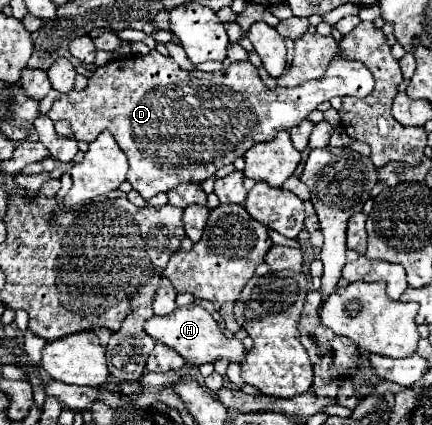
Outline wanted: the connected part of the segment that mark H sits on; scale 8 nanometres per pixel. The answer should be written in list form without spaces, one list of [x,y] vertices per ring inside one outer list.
[[[187,305],[187,307],[177,307],[171,315],[153,315],[151,319],[147,319],[147,323],[143,323],[143,329],[147,331],[147,335],[151,335],[153,339],[157,339],[159,343],[165,343],[167,347],[173,347],[185,361],[193,363],[195,367],[203,365],[203,363],[215,363],[217,359],[227,359],[227,361],[243,361],[247,349],[243,347],[243,343],[235,337],[225,337],[223,331],[219,329],[217,321],[199,305]]]

